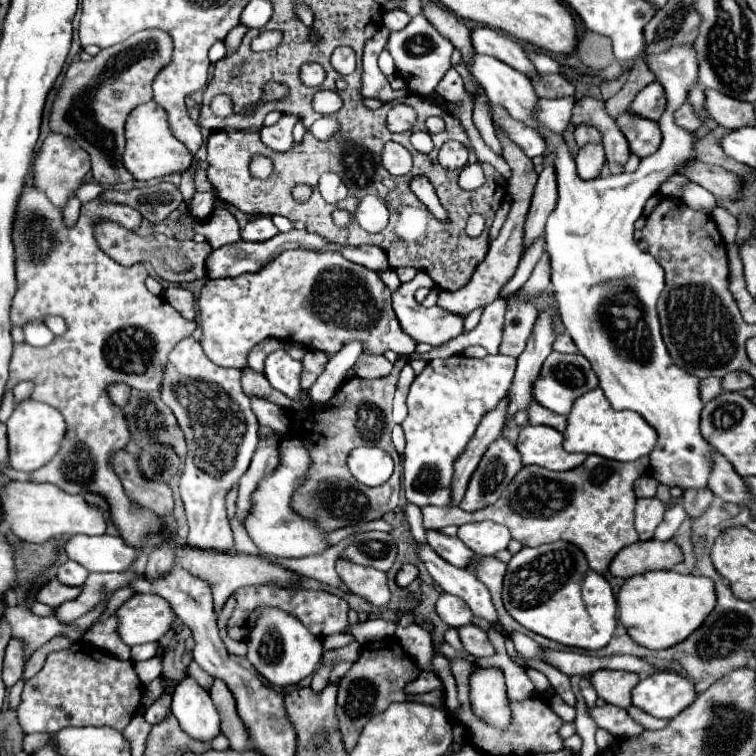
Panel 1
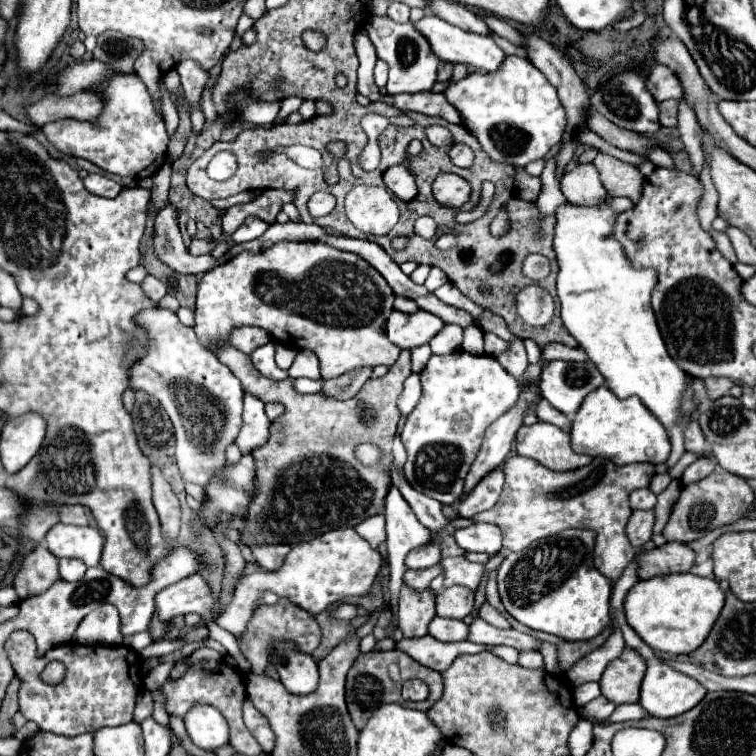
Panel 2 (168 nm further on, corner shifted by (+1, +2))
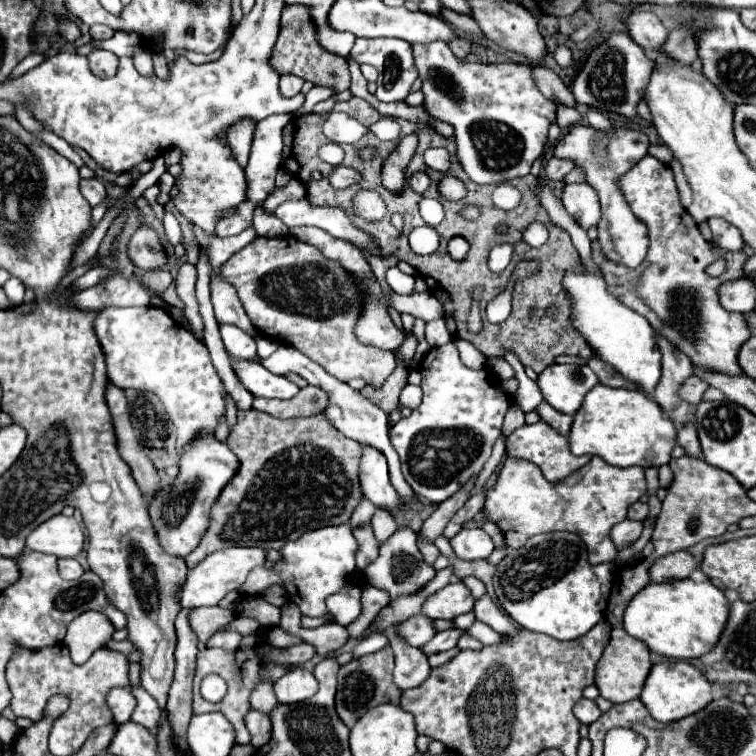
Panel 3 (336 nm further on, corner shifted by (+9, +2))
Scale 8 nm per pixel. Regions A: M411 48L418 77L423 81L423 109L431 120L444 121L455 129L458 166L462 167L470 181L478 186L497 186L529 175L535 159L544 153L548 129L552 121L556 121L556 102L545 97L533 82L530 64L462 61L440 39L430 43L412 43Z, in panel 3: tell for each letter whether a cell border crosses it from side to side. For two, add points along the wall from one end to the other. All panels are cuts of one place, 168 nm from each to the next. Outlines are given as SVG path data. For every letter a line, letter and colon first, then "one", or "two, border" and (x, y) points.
A: one

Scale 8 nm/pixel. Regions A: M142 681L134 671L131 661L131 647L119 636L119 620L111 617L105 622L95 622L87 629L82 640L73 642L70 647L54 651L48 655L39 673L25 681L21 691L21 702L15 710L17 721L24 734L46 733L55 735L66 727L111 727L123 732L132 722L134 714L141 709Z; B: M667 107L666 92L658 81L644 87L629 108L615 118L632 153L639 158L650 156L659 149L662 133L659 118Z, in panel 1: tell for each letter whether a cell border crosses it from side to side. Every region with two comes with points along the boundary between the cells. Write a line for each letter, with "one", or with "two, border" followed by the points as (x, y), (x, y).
A: two, border (82, 639), (119, 659), (130, 659)
B: two, border (629, 108), (631, 112), (657, 121)

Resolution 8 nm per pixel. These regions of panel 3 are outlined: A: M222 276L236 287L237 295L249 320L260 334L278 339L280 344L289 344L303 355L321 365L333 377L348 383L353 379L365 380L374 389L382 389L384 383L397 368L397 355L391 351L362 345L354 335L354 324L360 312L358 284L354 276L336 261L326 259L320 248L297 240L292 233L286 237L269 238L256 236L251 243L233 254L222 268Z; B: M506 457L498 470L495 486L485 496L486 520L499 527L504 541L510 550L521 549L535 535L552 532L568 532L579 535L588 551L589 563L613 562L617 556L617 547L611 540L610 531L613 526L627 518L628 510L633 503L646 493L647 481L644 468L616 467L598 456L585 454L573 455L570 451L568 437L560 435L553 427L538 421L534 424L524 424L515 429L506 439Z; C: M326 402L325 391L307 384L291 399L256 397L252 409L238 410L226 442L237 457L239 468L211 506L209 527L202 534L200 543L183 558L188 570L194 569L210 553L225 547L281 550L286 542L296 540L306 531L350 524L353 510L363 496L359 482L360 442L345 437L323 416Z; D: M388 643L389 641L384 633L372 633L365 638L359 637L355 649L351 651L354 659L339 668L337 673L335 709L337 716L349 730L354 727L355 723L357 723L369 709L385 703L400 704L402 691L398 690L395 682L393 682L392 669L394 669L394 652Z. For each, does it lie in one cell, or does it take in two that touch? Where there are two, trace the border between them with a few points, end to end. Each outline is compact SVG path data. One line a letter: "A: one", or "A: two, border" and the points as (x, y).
A: one
B: two, border (506, 456), (532, 462), (551, 483), (559, 482), (586, 464), (592, 456)
C: two, border (252, 408), (280, 418), (321, 414)
D: two, border (388, 644), (375, 652), (354, 658)

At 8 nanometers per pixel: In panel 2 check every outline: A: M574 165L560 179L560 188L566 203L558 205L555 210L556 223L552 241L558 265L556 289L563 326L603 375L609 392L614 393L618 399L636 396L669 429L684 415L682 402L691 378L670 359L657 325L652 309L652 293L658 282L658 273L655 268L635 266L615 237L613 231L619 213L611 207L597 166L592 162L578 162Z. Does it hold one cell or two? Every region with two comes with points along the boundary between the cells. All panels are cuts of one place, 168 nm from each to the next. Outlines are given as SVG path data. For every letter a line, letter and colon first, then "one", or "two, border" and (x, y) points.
A: two, border (608, 197), (594, 205), (583, 205), (569, 200), (566, 201)

